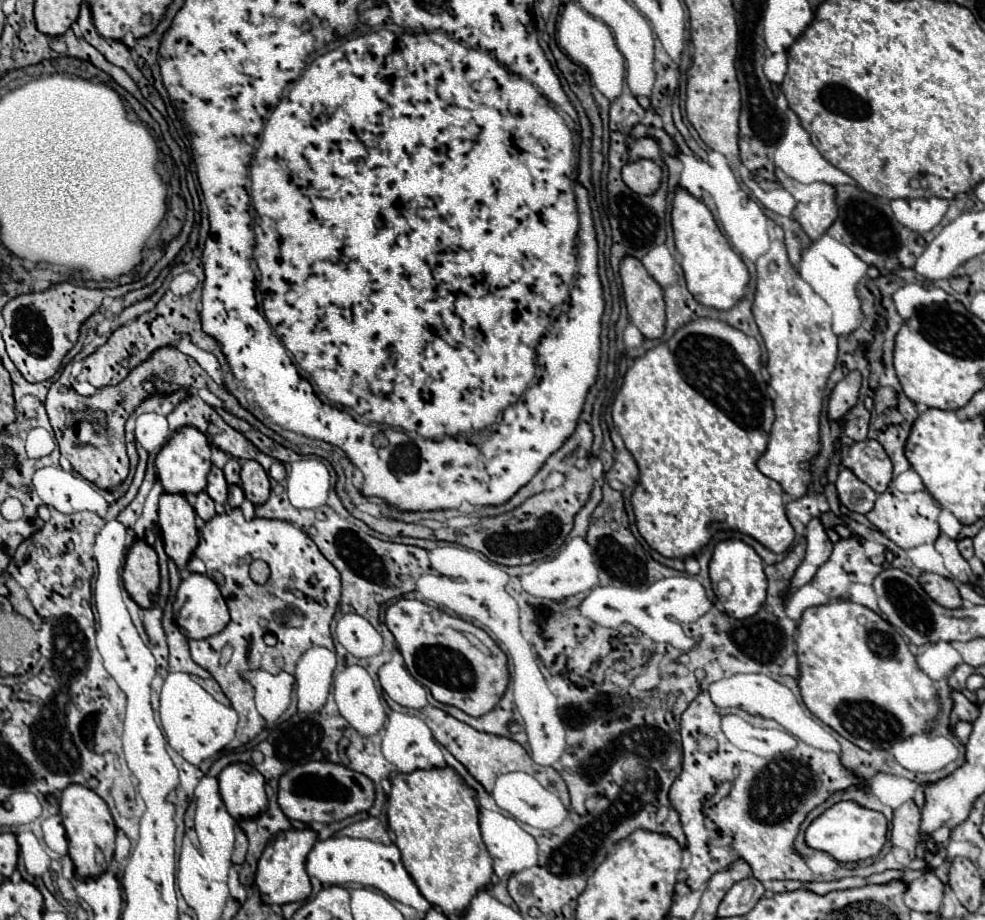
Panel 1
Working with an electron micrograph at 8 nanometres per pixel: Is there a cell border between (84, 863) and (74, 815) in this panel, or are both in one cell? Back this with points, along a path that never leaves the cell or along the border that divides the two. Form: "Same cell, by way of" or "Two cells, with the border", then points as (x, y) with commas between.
Same cell, by way of (81, 838)

